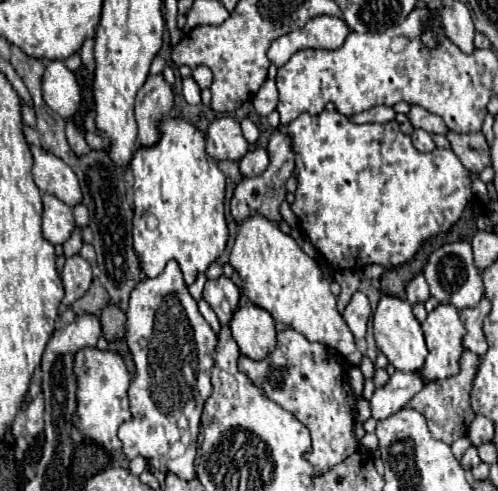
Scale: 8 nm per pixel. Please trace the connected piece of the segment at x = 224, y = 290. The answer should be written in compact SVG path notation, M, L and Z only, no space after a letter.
M220 276L218 280L206 280L204 300L216 312L220 324L228 326L232 314L240 306L240 288L226 276Z

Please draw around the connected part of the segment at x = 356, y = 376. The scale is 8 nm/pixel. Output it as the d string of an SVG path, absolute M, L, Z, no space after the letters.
M354 366L350 372L348 372L348 380L350 380L350 386L352 386L352 390L354 390L354 394L360 398L362 396L362 384L364 384L364 376L362 376L362 372Z

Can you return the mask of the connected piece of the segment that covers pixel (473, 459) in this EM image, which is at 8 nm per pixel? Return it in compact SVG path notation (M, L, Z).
M470 446L470 448L464 452L464 456L462 456L460 464L462 464L462 468L464 468L466 472L470 472L474 466L478 466L478 464L480 464L480 458L478 458L478 452L476 452L476 448L474 448L474 446Z

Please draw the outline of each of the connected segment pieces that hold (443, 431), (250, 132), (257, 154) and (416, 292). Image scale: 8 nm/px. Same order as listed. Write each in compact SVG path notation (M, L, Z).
M464 350L462 358L460 358L460 372L456 376L450 376L450 378L444 378L444 380L434 380L434 382L426 384L408 402L410 408L420 410L426 416L428 428L430 428L432 436L438 438L438 440L442 440L442 442L446 442L446 444L452 444L456 438L466 436L468 426L470 426L470 422L474 418L468 394L470 394L470 388L472 388L472 380L474 380L476 368L478 368L478 356L472 354L470 350Z
M244 118L240 125L242 132L244 132L244 136L246 136L246 140L248 140L250 144L254 144L254 142L256 142L256 138L258 138L258 128L256 128L256 124L254 124L254 122L250 122L248 118Z
M254 148L252 152L248 152L242 160L240 160L240 172L244 176L258 176L260 172L264 172L264 168L270 164L270 156L266 148Z
M422 274L414 276L406 286L406 300L410 304L416 304L416 302L426 302L428 298L430 298L430 292L428 292L428 284L424 276Z

